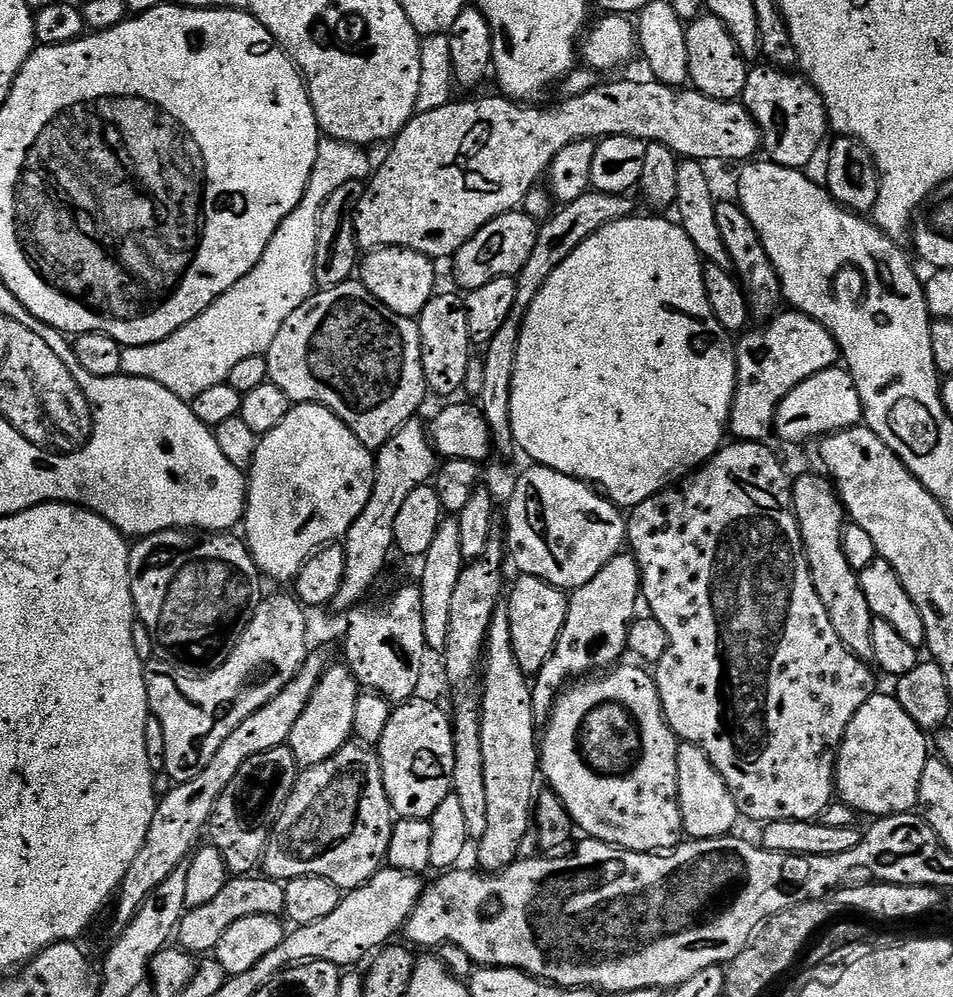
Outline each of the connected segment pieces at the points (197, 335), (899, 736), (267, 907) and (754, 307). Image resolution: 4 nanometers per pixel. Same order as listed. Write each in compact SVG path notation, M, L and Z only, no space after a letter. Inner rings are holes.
M321 139L318 158L314 158L314 170L310 170L310 182L302 194L302 202L286 214L282 226L274 230L266 254L226 294L222 294L198 318L186 322L174 334L146 346L124 348L121 373L125 376L147 376L154 378L166 390L178 398L192 401L209 386L225 383L234 370L234 365L245 358L254 358L267 353L274 342L282 322L286 322L302 302L306 302L317 291L314 278L314 254L318 246L320 215L334 190L346 186L346 182L367 181L374 171L374 160L367 156L358 144Z
M873 694L850 718L840 751L836 753L836 792L853 812L879 818L899 812L910 812L918 804L918 786L922 770L930 759L930 740L902 710L895 695ZM929 748L929 752L928 752Z
M263 874L232 876L225 882L225 886L222 887L220 893L211 902L206 902L197 908L188 908L185 911L184 917L180 919L180 926L176 929L174 936L178 941L179 947L183 948L185 952L189 954L197 954L196 952L208 954L215 950L222 938L222 934L226 934L226 930L230 930L230 926L234 926L234 922L238 922L238 918L250 918L251 916L274 916L280 918L284 916L285 906L286 890L281 881L273 880L272 877Z
M721 199L716 206L716 221L718 222L718 234L722 234L722 242L732 259L732 268L738 277L747 297L748 306L753 317L764 316L771 318L777 315L782 304L780 291L780 279L776 268L770 262L766 254L766 246L762 246L762 238L758 230L754 230L754 222L746 218L743 208L739 203Z

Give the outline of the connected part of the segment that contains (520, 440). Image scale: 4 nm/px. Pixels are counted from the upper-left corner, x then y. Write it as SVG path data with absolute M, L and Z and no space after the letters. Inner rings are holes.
M633 214L624 220L615 220L598 230L550 278L534 298L520 327L518 358L514 366L514 382L510 394L510 426L512 438L521 453L529 456L541 468L553 468L577 480L599 486L603 495L621 510L637 508L646 498L658 494L675 481L689 475L701 464L716 455L725 443L728 415L736 389L736 350L730 333L714 318L710 298L706 298L704 265L700 251L690 242L686 230L679 223L659 220L659 215Z

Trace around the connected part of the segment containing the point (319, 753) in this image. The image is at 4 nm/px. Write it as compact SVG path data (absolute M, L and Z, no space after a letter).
M333 663L326 669L320 681L316 683L310 702L306 702L306 710L302 710L302 718L294 722L294 730L288 736L287 747L292 749L301 769L326 762L326 758L333 756L339 748L353 739L354 706L358 706L358 698L361 695L360 684L343 663Z

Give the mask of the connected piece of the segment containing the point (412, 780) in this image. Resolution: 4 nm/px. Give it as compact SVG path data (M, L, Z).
M413 698L407 704L393 707L390 722L378 745L378 755L382 766L382 782L392 804L392 811L400 818L422 818L431 820L434 810L442 806L442 798L453 795L454 778L454 738L449 713L444 713L432 700Z

